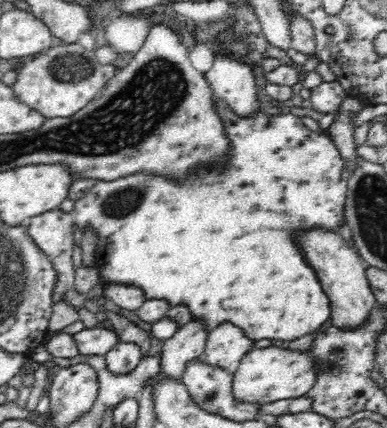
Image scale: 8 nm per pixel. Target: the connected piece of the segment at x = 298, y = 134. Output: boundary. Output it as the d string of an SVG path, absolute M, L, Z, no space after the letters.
M221 98L212 99L212 107L221 120L222 129L224 129L226 139L228 139L228 148L226 156L222 162L207 162L199 164L188 169L188 172L182 178L173 178L167 174L155 174L155 172L145 172L137 170L135 173L118 177L113 181L99 180L89 191L87 191L79 201L76 201L75 209L72 213L61 212L59 209L49 211L29 219L26 223L28 235L34 240L36 245L52 259L52 263L58 272L58 284L55 287L55 303L74 284L76 275L75 265L73 265L73 241L74 225L79 227L92 226L97 231L99 242L96 251L97 265L102 271L102 277L107 283L122 283L137 285L145 290L145 299L161 298L169 299L171 305L185 303L191 308L193 318L203 318L207 320L207 328L211 331L216 325L223 321L237 321L243 329L249 329L253 333L256 341L259 339L293 341L309 335L313 331L318 331L321 327L331 320L331 300L327 293L321 287L320 279L315 269L307 263L303 247L297 243L297 235L301 231L313 231L313 229L323 229L323 231L333 231L339 233L345 225L348 225L348 215L346 215L346 202L348 191L348 179L351 177L351 170L347 166L347 160L343 152L337 148L333 142L333 137L328 129L321 132L311 129L301 123L299 116L287 113L284 115L267 115L261 113L259 109L250 116L241 116L229 107L225 100Z

